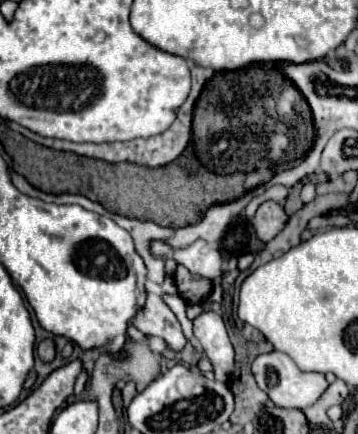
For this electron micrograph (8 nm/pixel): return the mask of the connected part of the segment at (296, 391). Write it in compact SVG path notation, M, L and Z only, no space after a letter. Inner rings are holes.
M269 352L269 354L261 354L255 358L253 366L253 376L257 380L257 386L269 396L269 400L275 404L275 406L281 406L281 408L297 408L297 410L305 410L309 406L313 406L323 394L325 390L329 388L329 382L325 378L325 374L319 374L319 372L301 372L297 368L297 364L283 352Z

